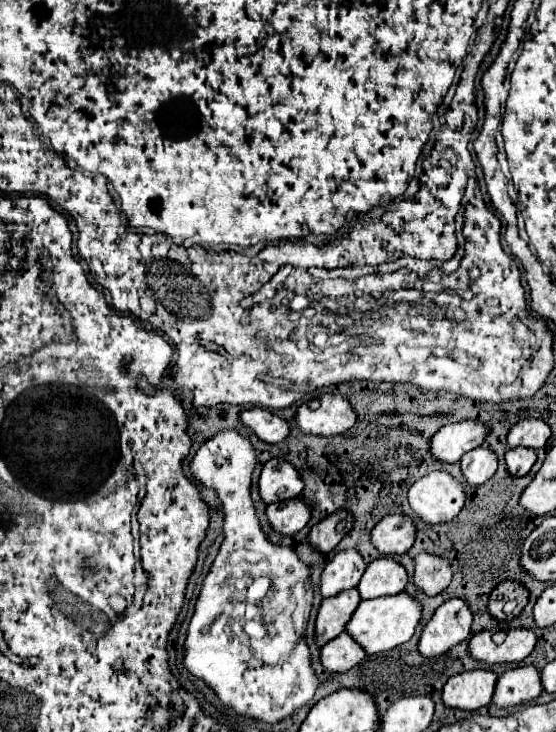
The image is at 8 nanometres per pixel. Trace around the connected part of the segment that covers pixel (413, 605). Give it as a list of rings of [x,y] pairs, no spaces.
[[[397,593],[391,597],[379,597],[379,599],[367,599],[367,601],[361,601],[361,605],[353,613],[351,621],[347,623],[347,633],[367,653],[371,653],[371,655],[383,653],[383,651],[389,651],[397,645],[407,643],[413,637],[415,627],[421,621],[421,611],[423,611],[423,605],[407,593]]]

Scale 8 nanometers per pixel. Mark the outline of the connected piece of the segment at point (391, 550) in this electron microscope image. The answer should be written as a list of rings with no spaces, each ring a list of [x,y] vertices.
[[[393,513],[393,515],[383,517],[375,525],[371,539],[373,539],[373,545],[377,547],[379,553],[401,555],[401,553],[407,553],[413,547],[415,529],[417,527],[415,527],[415,523],[409,515]]]

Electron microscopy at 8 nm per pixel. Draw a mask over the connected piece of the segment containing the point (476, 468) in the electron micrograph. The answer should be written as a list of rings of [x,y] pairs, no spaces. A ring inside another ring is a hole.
[[[485,447],[471,449],[461,457],[461,471],[471,485],[479,487],[497,471],[497,455]]]

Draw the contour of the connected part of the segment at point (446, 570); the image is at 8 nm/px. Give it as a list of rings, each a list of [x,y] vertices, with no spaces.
[[[419,553],[415,557],[415,585],[427,595],[439,595],[449,587],[451,581],[451,565],[445,557],[437,557],[431,553]]]

